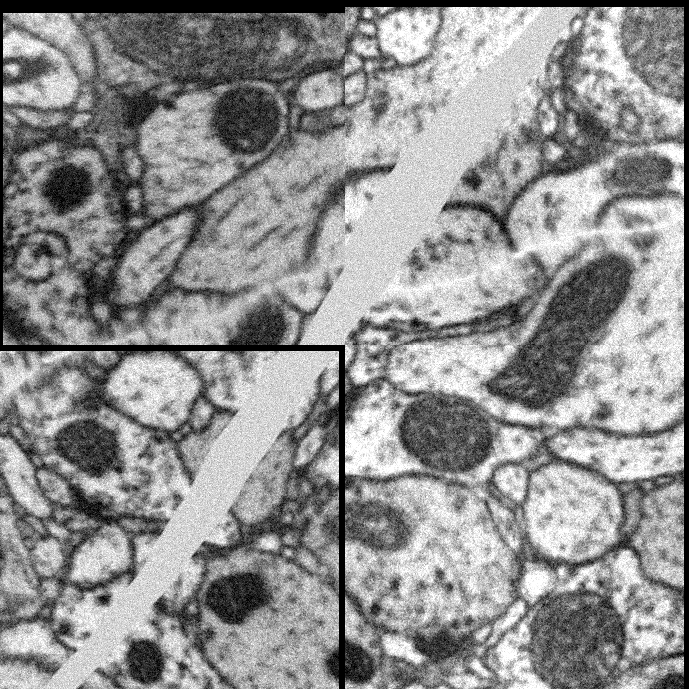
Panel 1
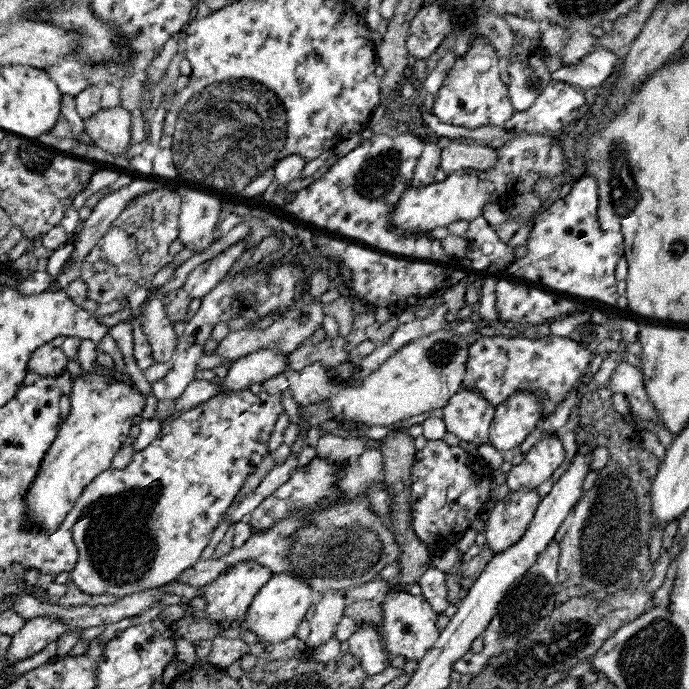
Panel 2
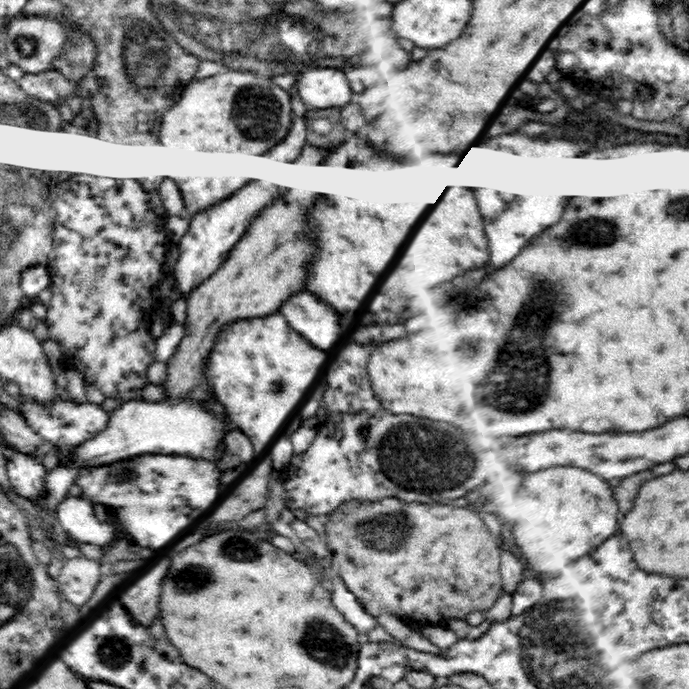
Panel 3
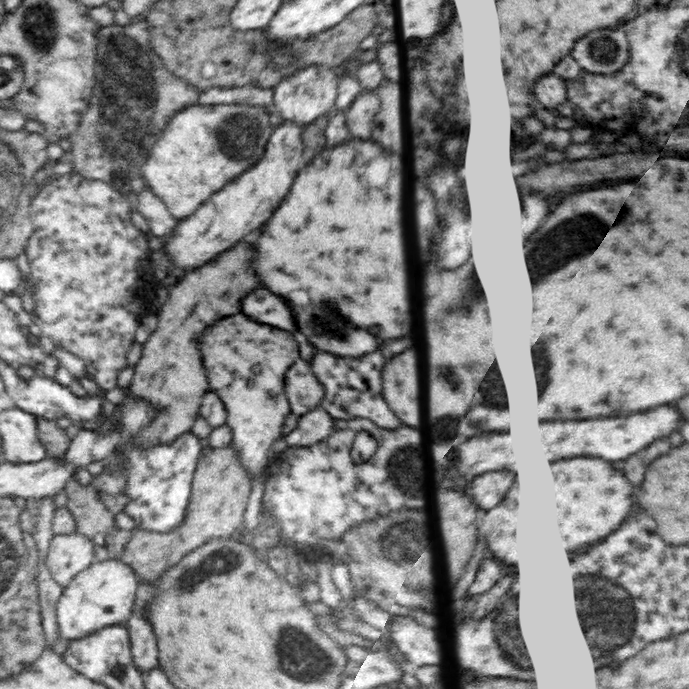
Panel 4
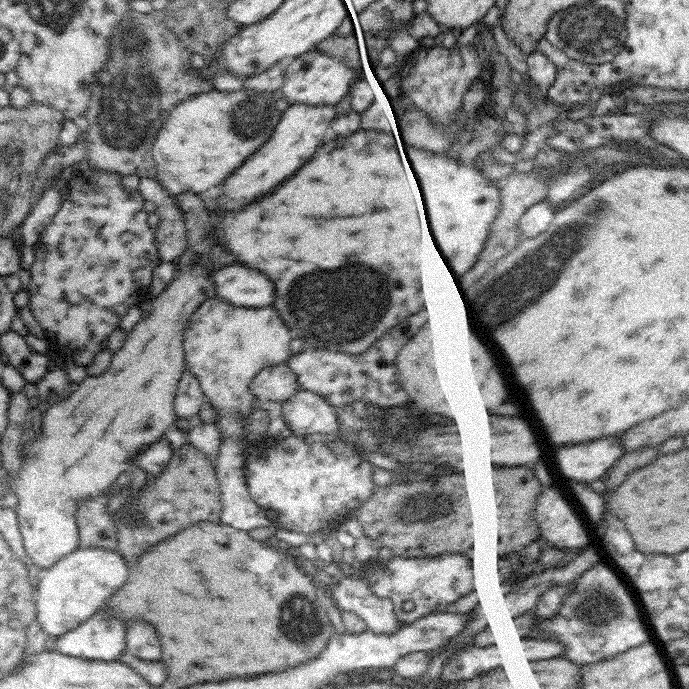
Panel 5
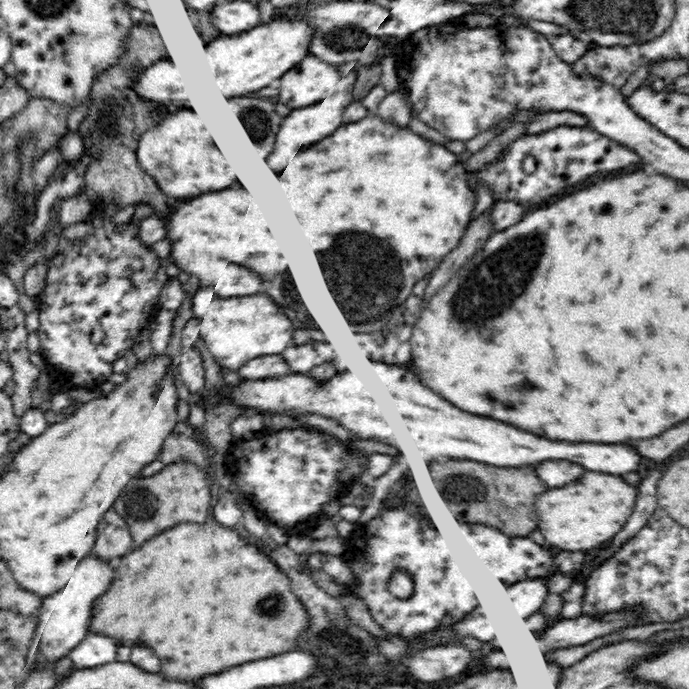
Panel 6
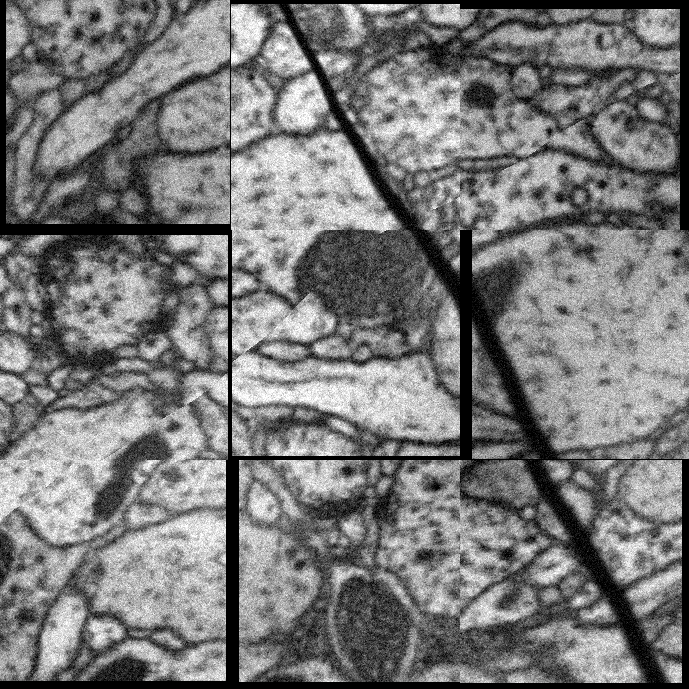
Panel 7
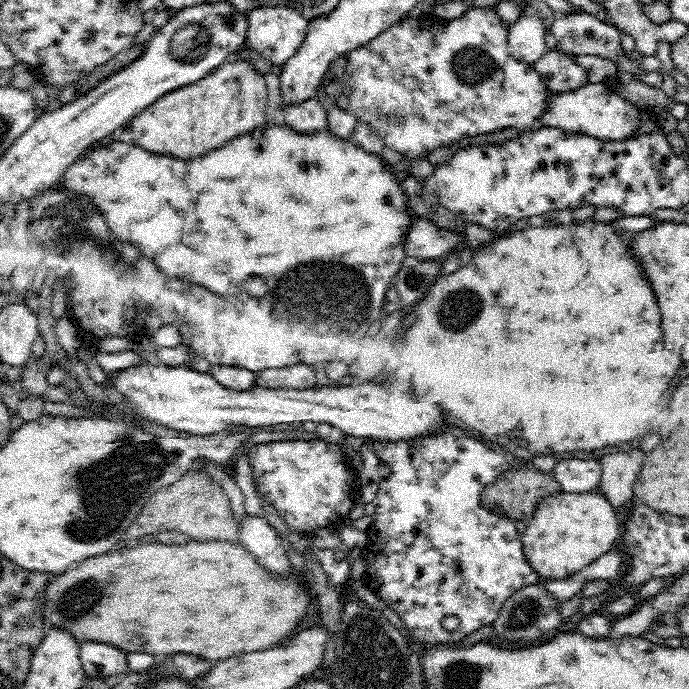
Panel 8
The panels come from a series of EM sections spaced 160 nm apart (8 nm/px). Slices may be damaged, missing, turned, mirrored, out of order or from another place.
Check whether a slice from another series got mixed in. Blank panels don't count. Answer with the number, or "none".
2

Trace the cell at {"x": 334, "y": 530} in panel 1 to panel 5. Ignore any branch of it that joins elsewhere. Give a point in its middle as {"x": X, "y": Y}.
{"x": 447, "y": 515}

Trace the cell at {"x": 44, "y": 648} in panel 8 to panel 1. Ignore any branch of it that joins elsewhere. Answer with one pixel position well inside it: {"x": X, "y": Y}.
{"x": 107, "y": 554}

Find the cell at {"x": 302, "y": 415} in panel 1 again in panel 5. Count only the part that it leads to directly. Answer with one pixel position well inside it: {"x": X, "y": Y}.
{"x": 228, "y": 348}

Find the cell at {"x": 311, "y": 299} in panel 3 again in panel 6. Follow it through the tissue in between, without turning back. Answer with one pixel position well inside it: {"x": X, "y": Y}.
{"x": 231, "y": 281}

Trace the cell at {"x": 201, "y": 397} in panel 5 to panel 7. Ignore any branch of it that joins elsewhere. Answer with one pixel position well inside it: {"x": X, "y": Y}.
{"x": 190, "y": 339}

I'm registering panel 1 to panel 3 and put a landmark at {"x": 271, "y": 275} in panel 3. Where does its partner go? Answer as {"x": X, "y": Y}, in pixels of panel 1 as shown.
{"x": 246, "y": 256}

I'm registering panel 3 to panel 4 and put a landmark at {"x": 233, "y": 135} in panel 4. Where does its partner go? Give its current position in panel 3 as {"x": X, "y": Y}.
{"x": 247, "y": 106}

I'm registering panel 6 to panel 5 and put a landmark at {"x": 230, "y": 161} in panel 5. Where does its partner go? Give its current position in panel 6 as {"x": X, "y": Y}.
{"x": 215, "y": 178}

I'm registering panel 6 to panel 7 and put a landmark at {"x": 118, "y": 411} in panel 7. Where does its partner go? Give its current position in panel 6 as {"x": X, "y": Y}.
{"x": 98, "y": 430}

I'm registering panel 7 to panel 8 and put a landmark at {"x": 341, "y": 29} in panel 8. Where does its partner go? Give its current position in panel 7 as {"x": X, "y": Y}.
{"x": 338, "y": 52}

